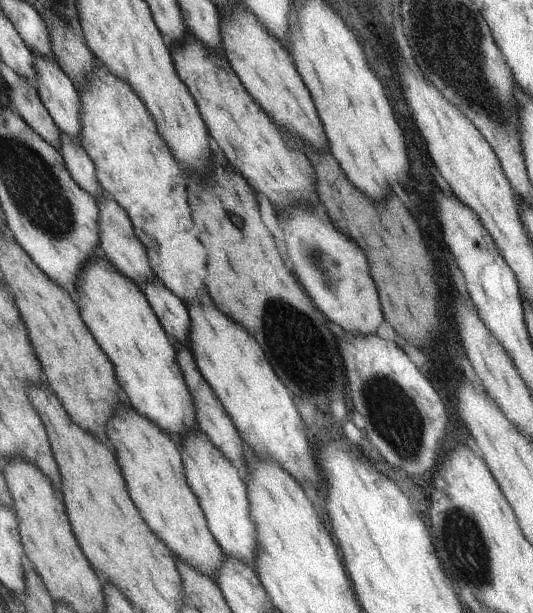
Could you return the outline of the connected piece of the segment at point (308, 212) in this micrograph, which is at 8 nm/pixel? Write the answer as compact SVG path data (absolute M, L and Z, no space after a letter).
M321 204L288 207L276 214L276 218L284 232L284 262L297 276L317 309L349 333L376 333L384 318L364 250L335 227Z

